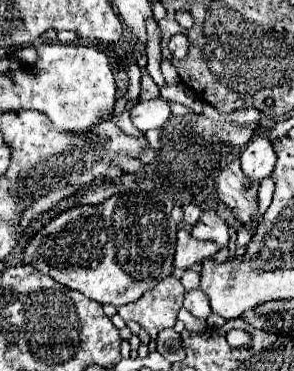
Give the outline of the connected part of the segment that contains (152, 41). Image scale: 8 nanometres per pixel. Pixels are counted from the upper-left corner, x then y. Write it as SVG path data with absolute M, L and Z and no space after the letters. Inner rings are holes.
M147 18L145 22L145 28L147 28L147 58L149 58L149 64L147 64L147 70L149 70L149 76L157 82L157 86L165 86L165 80L161 76L161 30L159 30L159 24L155 18Z

